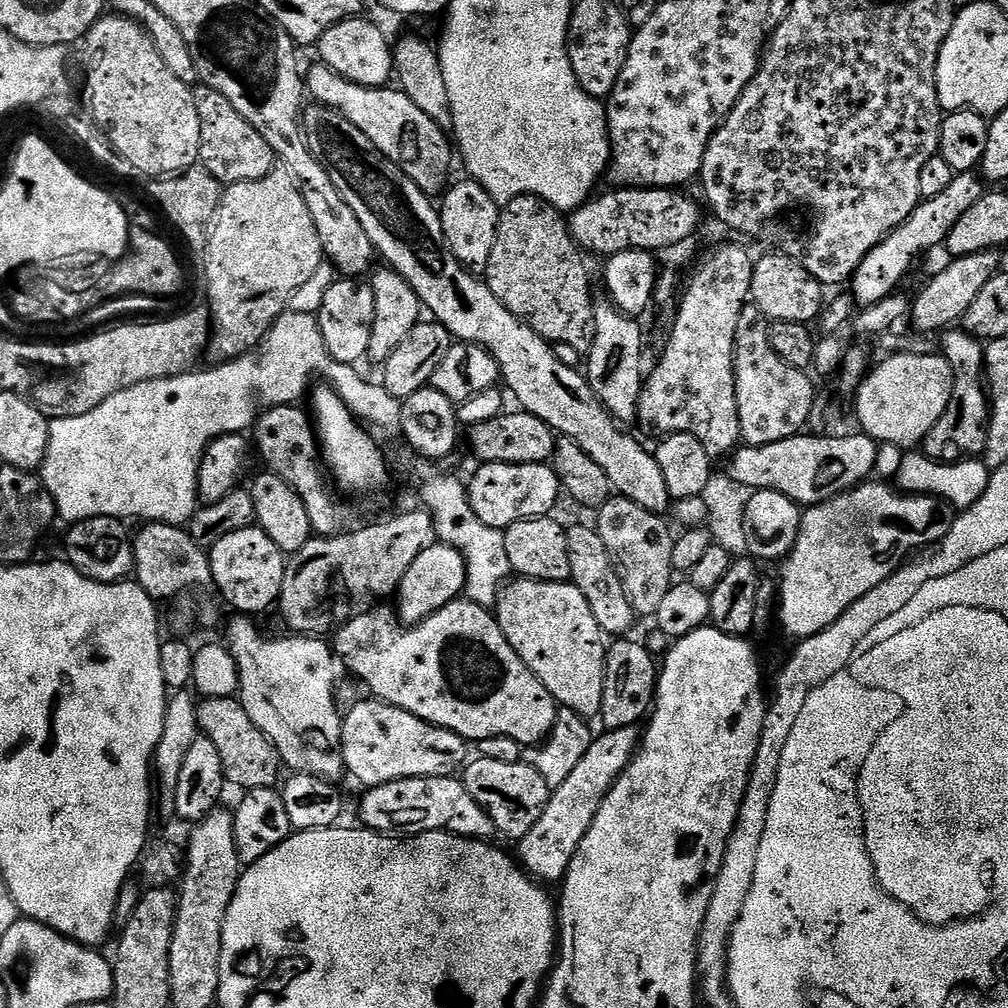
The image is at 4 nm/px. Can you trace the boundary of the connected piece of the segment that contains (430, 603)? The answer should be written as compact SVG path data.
M439 542L422 550L422 554L414 558L414 566L406 570L406 578L402 578L394 596L399 623L404 626L415 626L430 618L435 612L442 610L442 606L457 599L465 591L466 582L467 564L460 550Z

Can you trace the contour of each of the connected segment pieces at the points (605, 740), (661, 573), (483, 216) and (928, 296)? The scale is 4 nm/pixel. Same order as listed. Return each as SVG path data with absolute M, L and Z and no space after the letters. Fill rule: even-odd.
M639 727L613 732L604 730L601 733L601 736L599 733L593 739L590 750L586 750L586 755L571 772L570 778L566 778L562 786L551 789L546 810L542 810L542 818L534 825L534 830L530 830L530 834L518 842L518 863L537 882L548 885L555 880L556 883L563 881L582 838L586 838L586 830L590 830L609 790L628 769L629 762L636 757L642 739Z
M621 495L608 499L595 516L594 527L600 533L602 542L606 542L606 550L627 585L632 609L641 617L651 617L658 610L658 600L666 598L666 590L674 583L672 570L674 532L668 529L665 517L661 513L646 510ZM636 576L656 576L656 584L643 584L642 581L636 580Z
M463 179L457 184L455 181L443 193L438 204L438 211L442 230L446 234L448 245L452 247L453 254L458 258L458 262L469 272L482 274L486 270L486 266L490 262L490 254L494 250L501 205L497 204L496 199L476 180Z
M993 250L949 259L949 264L920 293L915 293L910 313L910 320L916 323L913 324L915 331L936 334L959 325L974 298L978 298L982 286L986 286L986 282L990 282L990 278L1001 271L1000 255L999 251Z

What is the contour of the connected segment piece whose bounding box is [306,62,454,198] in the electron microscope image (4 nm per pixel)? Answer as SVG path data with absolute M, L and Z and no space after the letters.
M316 62L309 72L307 69L306 92L315 103L324 104L354 122L379 152L400 165L400 169L429 197L439 197L449 187L452 156L454 160L453 141L449 133L426 118L426 114L422 114L419 106L414 106L399 87L367 88L342 78L342 74L330 70L323 62Z

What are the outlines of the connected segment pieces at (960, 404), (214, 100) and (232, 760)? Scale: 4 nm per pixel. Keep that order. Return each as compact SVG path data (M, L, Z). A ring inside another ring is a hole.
M963 330L945 331L938 343L939 351L946 362L950 362L950 370L954 374L954 390L946 414L942 414L942 418L934 422L930 434L926 434L922 451L940 464L957 464L960 460L983 457L988 450L988 431L992 417L990 389L986 383L984 366L985 345Z
M197 87L194 92L198 106L198 122L202 122L202 146L200 147L199 167L204 168L221 186L238 182L254 182L258 178L266 178L278 161L274 150L270 150L270 142L218 94L218 90Z
M236 698L201 699L198 704L198 722L203 736L210 738L214 746L218 746L218 755L222 757L224 779L239 790L249 788L276 788L281 783L280 768L282 761L278 750L250 722L250 714L241 706Z

